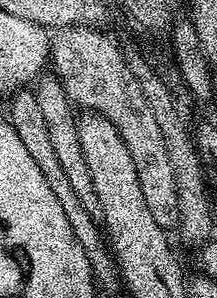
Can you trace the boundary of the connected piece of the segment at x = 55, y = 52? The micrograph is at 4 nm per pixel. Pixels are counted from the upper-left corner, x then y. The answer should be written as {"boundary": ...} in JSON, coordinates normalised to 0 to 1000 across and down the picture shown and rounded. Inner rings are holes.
{"boundary":[[[415,84],[295,91],[240,131],[240,225],[346,362],[475,386],[535,426],[553,460],[571,460],[571,487],[590,487],[590,513],[608,513],[608,540],[627,540],[645,634],[664,634],[664,674],[682,674],[700,728],[719,728],[756,768],[816,765],[829,674],[811,668],[811,591],[793,554],[774,554],[774,510],[719,423],[719,393],[700,393],[700,366],[682,366],[682,339],[664,339],[627,258],[608,258],[571,171],[470,97]]]}

